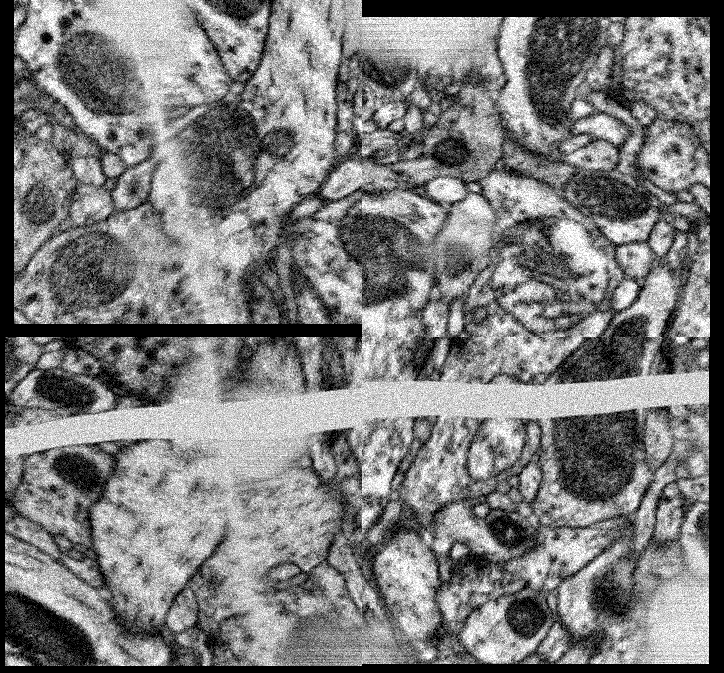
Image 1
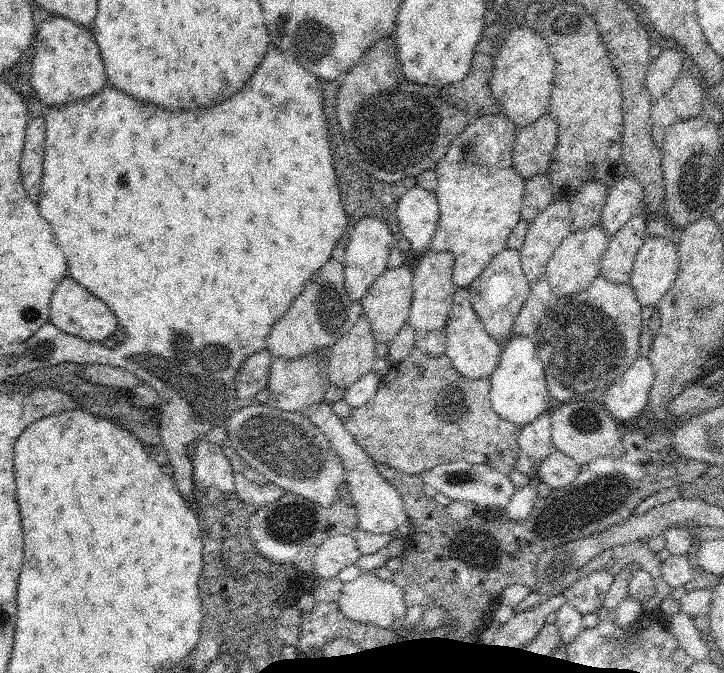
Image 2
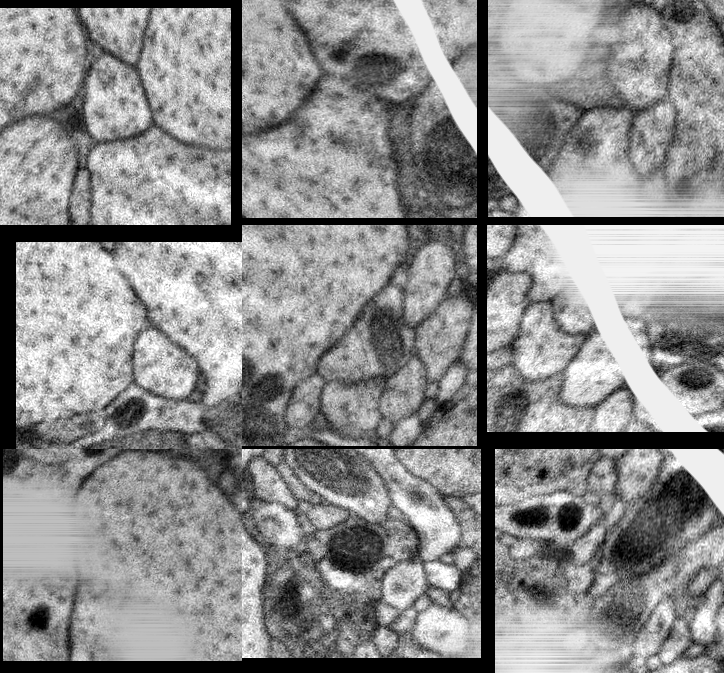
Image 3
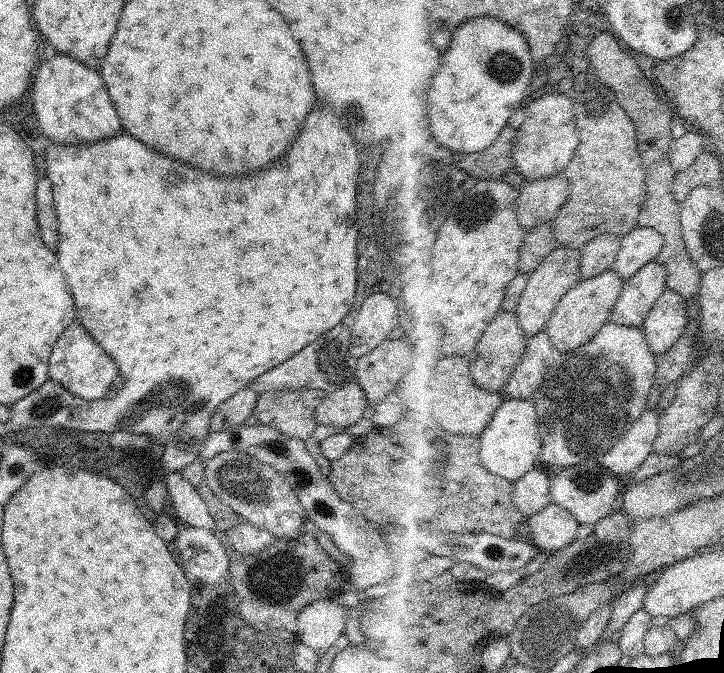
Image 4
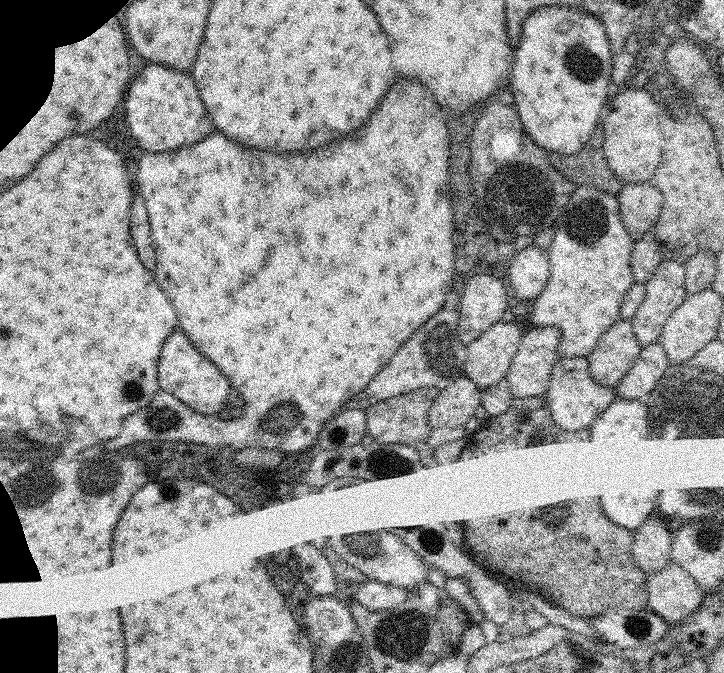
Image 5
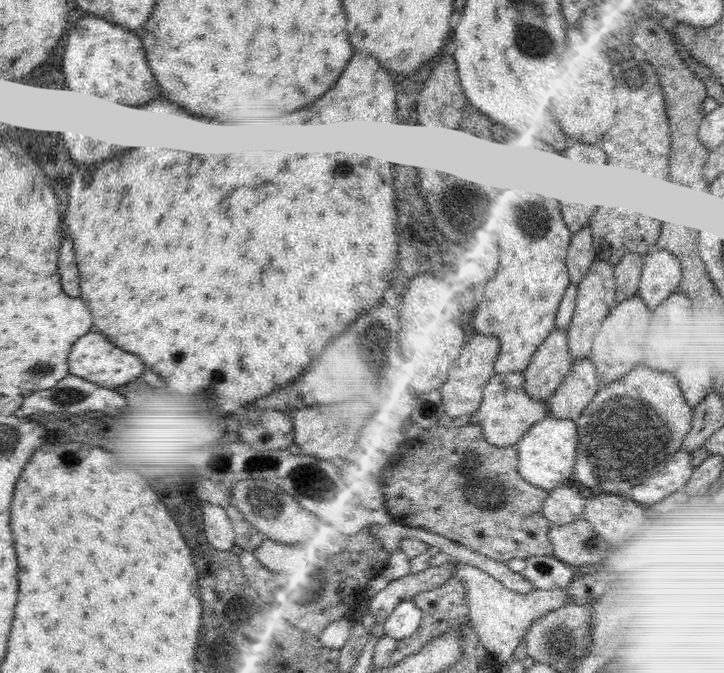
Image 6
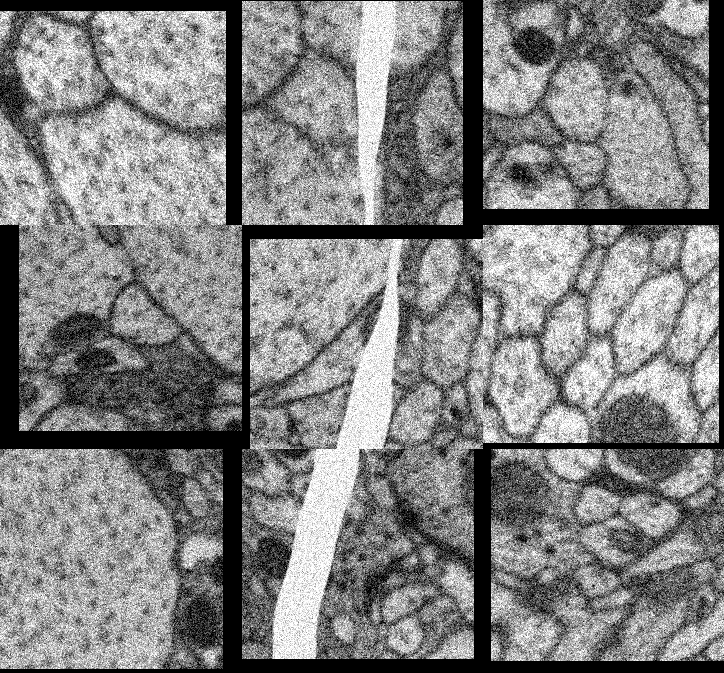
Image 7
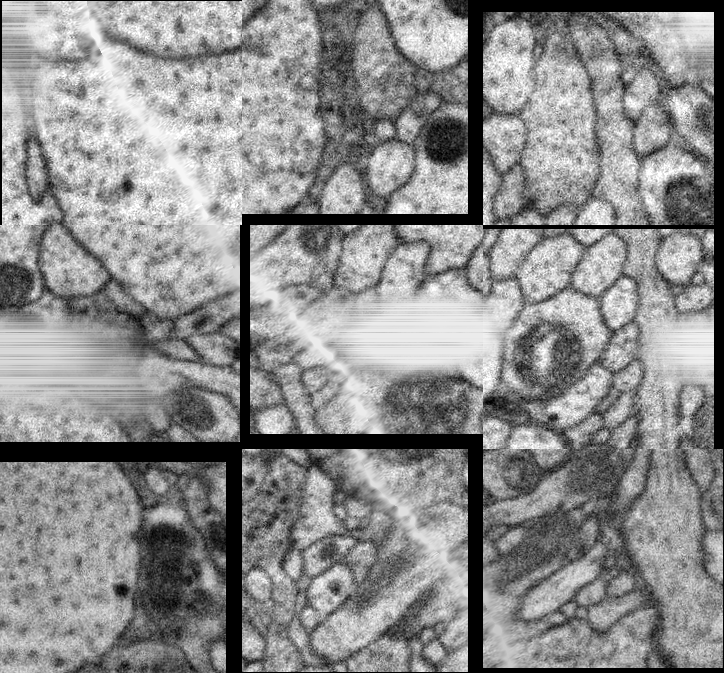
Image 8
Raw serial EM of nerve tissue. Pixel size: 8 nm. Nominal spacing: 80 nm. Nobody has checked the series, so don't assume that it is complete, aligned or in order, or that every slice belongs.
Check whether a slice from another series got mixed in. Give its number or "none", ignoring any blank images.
1

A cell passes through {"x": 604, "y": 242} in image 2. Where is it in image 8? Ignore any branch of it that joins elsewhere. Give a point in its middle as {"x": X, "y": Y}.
{"x": 550, "y": 267}

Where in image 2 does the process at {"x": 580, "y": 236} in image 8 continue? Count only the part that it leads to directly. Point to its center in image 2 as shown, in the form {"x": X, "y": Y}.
{"x": 625, "y": 199}

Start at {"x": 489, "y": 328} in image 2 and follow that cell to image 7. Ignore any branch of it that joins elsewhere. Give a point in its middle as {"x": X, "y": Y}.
{"x": 566, "y": 336}

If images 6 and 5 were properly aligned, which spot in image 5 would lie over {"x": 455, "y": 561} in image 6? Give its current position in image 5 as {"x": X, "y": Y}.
{"x": 547, "y": 625}

